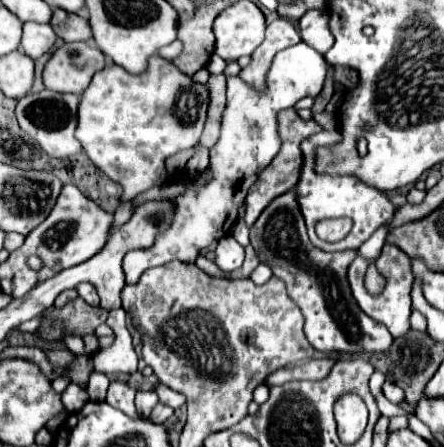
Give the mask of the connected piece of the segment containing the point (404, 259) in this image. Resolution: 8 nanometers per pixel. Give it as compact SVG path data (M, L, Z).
M384 244L384 248L382 248L378 260L374 262L376 268L380 270L380 274L384 274L386 280L388 280L388 284L386 284L386 288L384 288L384 292L382 292L380 296L370 296L370 294L366 292L364 284L362 284L362 278L364 278L364 274L366 274L368 264L370 264L370 262L368 262L366 258L362 258L362 256L358 256L358 258L350 264L348 280L350 280L350 286L352 286L352 294L354 294L354 298L358 300L358 306L360 306L372 320L384 324L384 326L390 330L390 334L392 334L394 338L404 336L404 334L410 330L410 310L412 310L412 306L410 306L410 288L412 288L412 282L414 282L414 274L412 274L410 258L408 258L398 246L394 246L394 244Z

